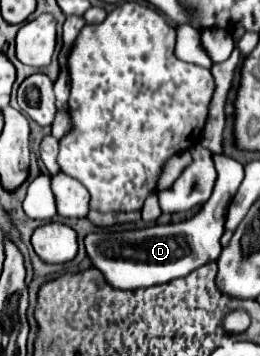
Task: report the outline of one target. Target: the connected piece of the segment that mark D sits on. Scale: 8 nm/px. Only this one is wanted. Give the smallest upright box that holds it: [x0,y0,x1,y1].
[84,156,244,290]

